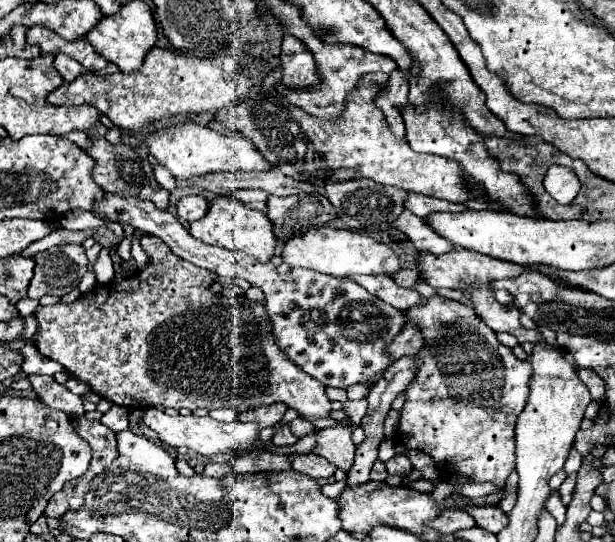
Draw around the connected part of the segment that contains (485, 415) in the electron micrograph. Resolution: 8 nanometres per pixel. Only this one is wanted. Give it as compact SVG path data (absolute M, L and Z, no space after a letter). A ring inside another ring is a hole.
M436 296L426 304L412 308L406 316L408 322L422 328L426 342L416 354L418 370L406 390L406 402L400 416L402 446L406 450L420 450L432 456L444 476L456 474L468 478L468 482L492 482L494 486L504 488L506 478L514 470L516 418L530 396L530 360L516 358L508 346L498 342L496 332L488 328L472 308L460 302Z

